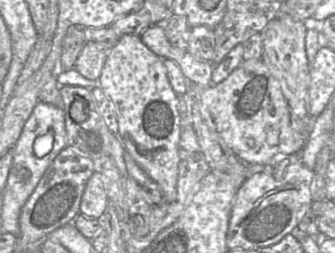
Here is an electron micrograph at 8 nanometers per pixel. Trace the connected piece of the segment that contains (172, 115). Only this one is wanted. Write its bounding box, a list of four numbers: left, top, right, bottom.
[98,34,181,202]

